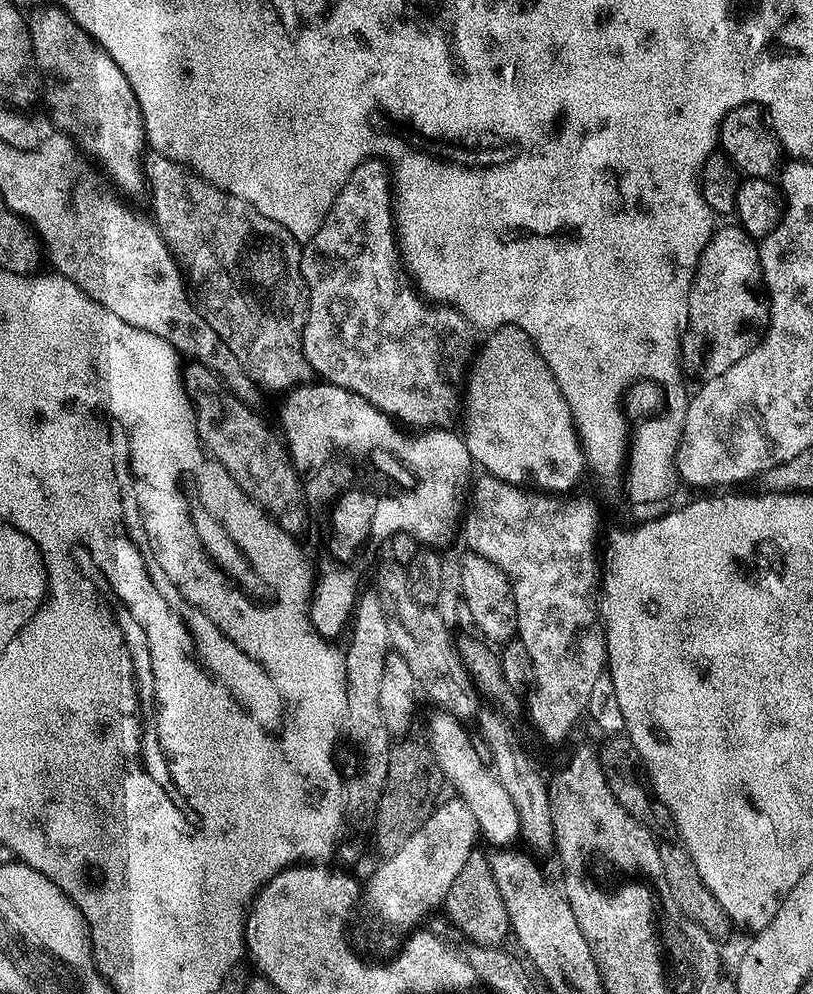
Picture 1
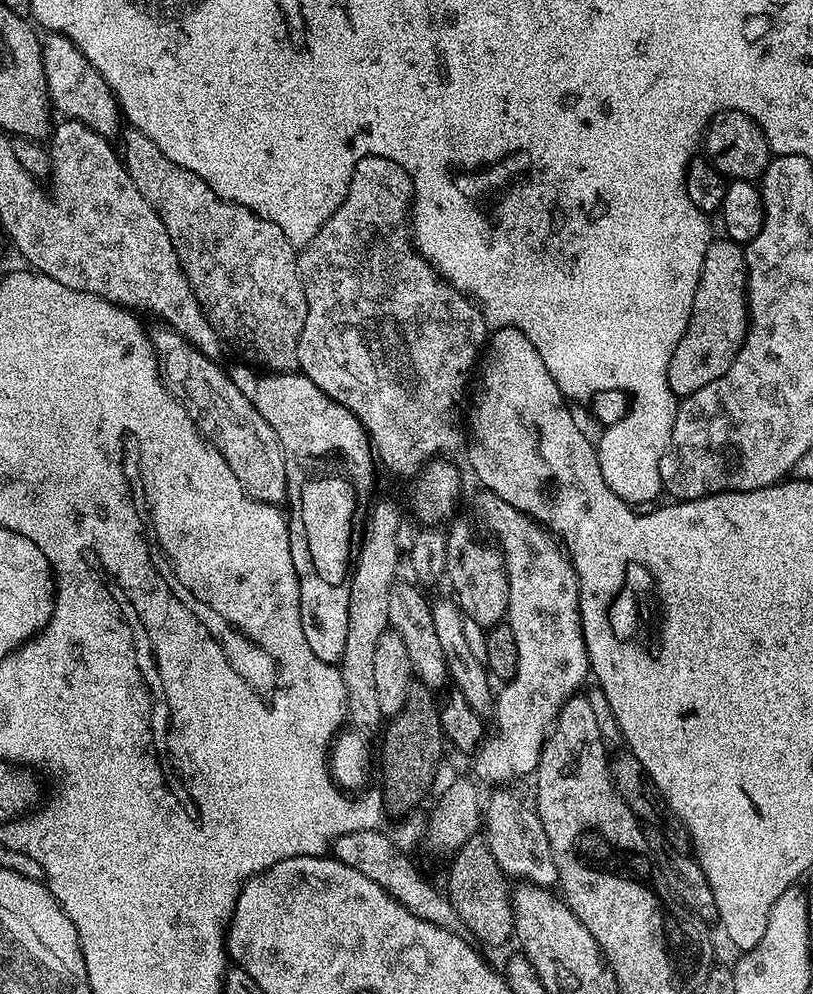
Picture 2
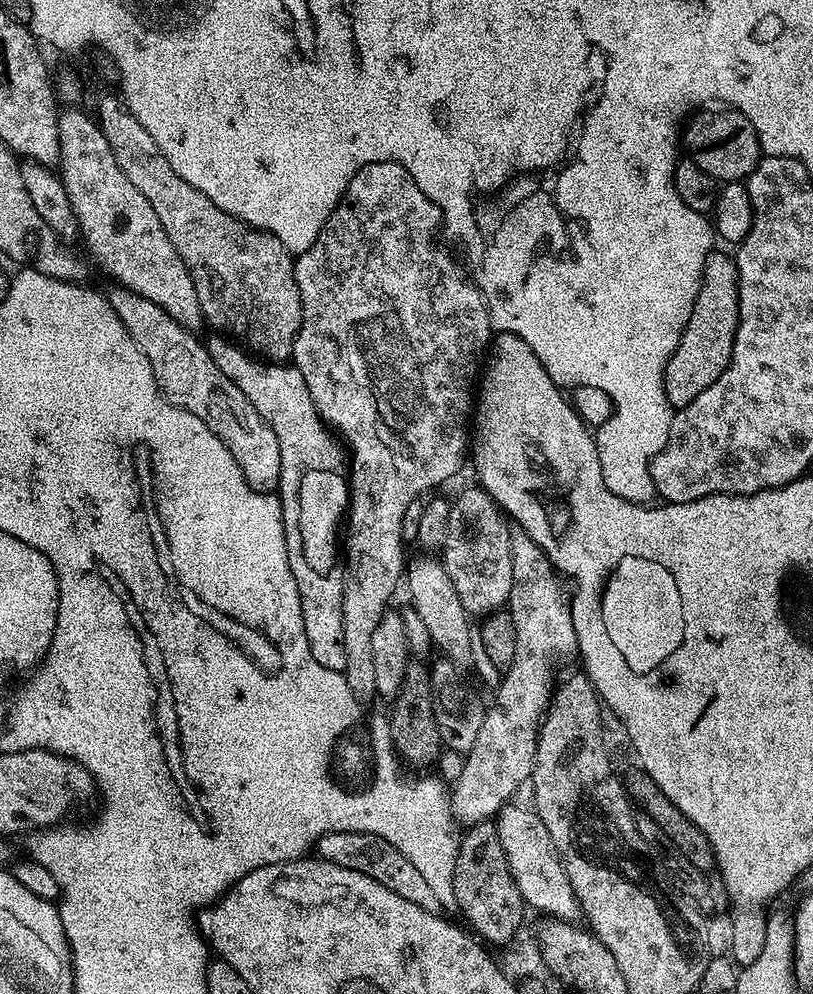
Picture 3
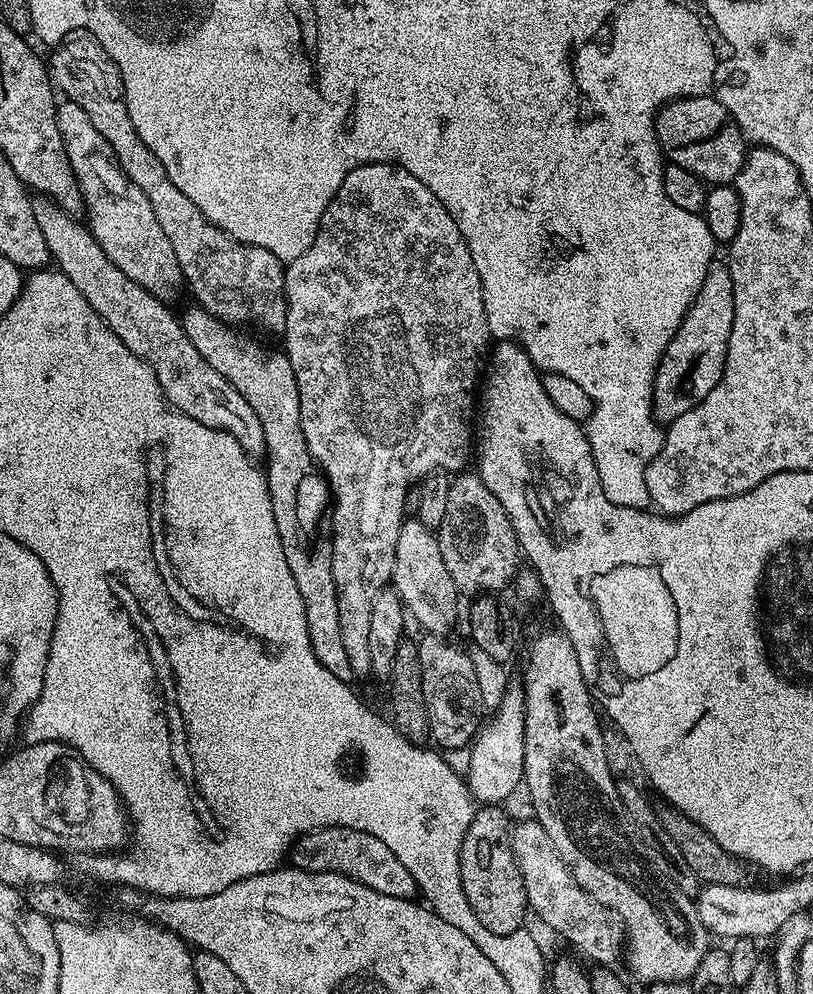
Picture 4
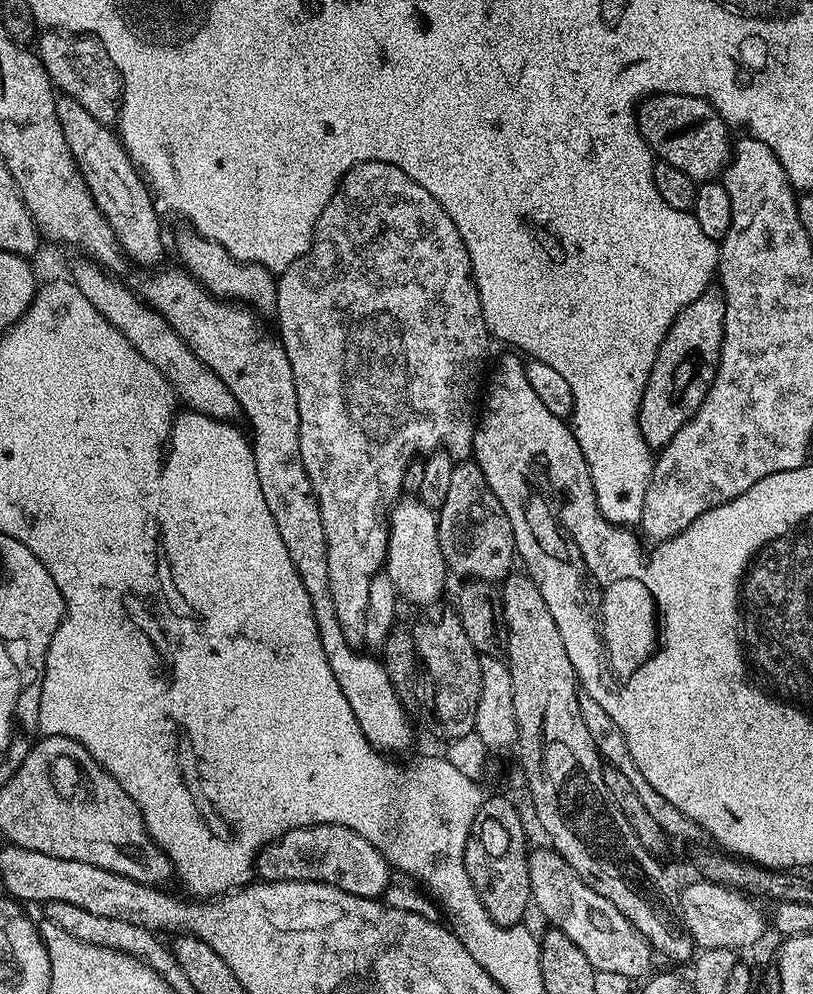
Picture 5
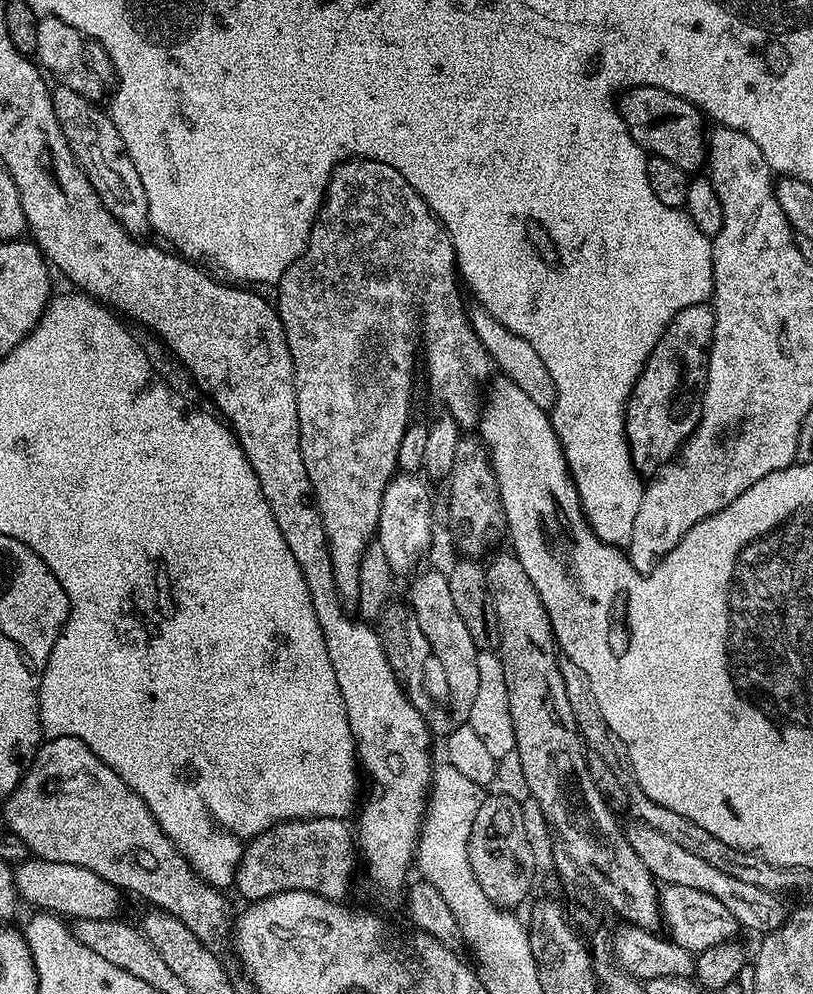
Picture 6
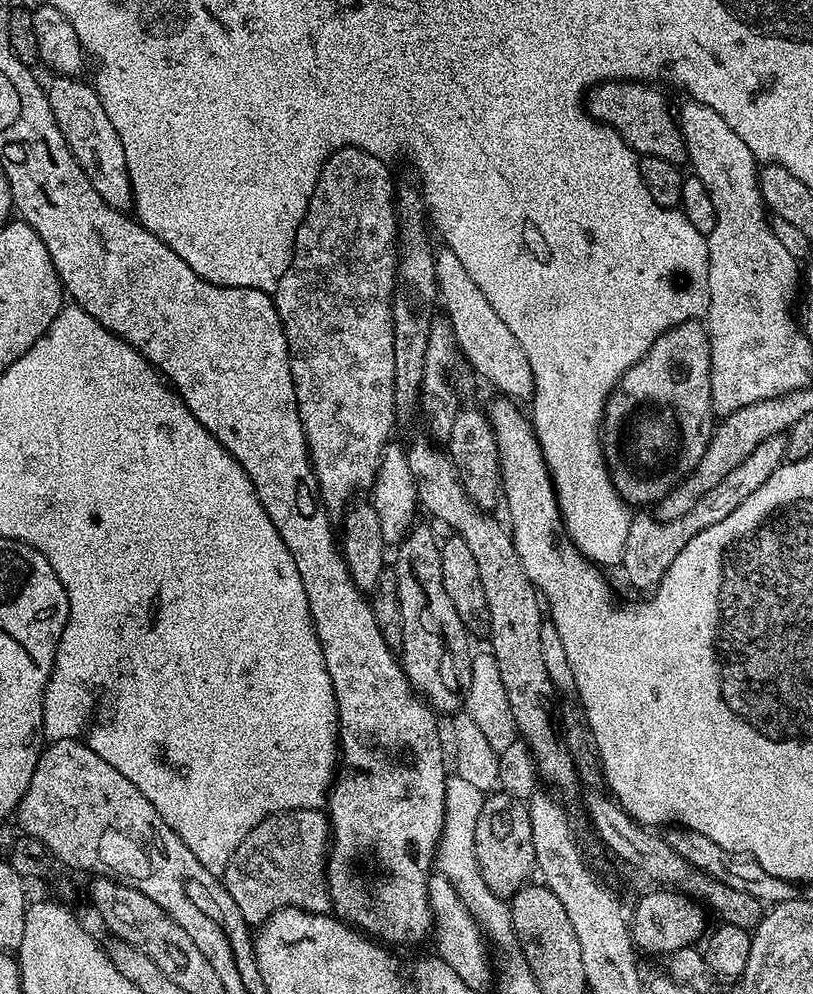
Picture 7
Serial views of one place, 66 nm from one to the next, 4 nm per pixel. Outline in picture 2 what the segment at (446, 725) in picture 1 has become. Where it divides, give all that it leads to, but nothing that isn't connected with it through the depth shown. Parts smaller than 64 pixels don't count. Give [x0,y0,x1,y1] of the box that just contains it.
[482,790,558,889]

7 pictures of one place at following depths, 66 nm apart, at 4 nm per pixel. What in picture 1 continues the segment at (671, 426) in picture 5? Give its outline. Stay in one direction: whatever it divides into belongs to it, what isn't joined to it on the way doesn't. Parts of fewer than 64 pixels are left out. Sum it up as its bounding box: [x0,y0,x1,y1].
[680,226,766,382]

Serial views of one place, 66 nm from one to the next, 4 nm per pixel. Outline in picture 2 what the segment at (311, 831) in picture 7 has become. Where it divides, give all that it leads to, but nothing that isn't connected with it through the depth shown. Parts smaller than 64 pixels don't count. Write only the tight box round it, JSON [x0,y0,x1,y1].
[331,827,462,932]

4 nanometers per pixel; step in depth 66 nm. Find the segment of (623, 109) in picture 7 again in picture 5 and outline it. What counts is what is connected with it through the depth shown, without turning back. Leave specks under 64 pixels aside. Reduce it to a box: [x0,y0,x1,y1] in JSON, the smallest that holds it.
[634,92,734,182]

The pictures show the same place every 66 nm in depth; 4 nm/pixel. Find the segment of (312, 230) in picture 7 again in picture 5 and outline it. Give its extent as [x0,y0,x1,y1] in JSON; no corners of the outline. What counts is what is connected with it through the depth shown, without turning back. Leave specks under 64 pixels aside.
[274,160,490,646]

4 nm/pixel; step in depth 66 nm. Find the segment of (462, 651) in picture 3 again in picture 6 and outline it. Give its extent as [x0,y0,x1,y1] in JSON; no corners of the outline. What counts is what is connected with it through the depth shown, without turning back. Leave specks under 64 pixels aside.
[374,471,432,573]

